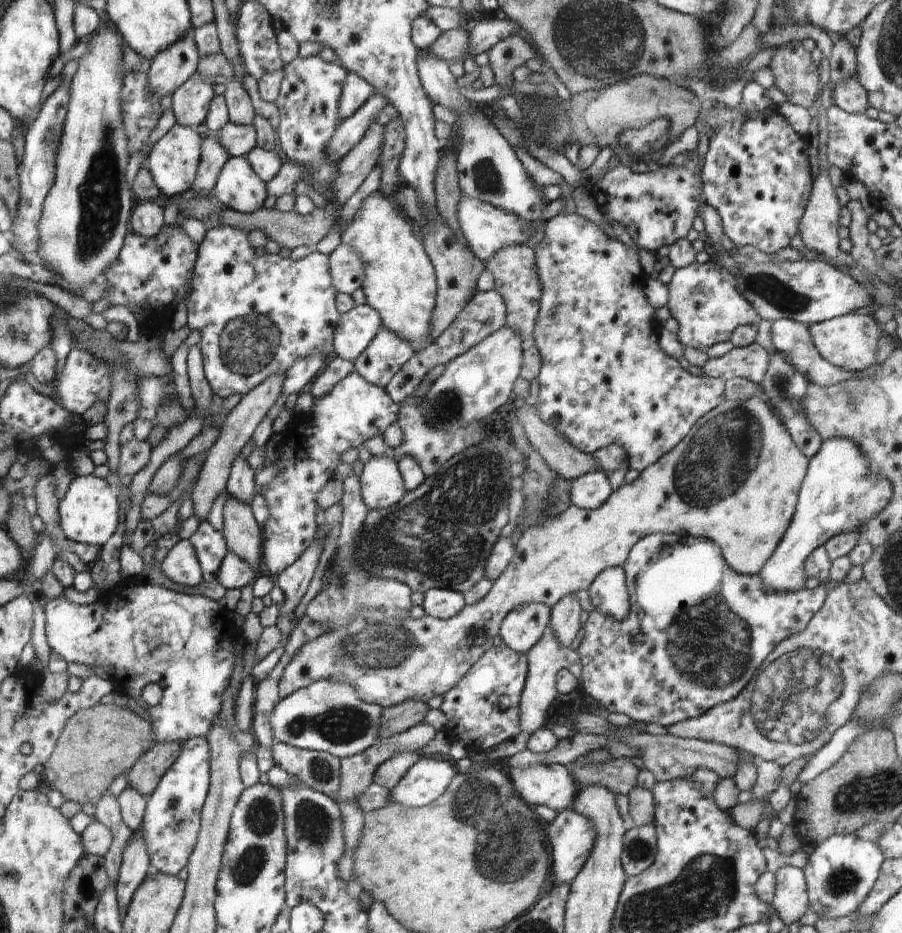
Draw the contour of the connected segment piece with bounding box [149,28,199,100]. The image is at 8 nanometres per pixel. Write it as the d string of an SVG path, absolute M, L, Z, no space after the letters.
M194 28L188 32L188 36L182 37L176 44L170 45L152 59L149 89L159 100L167 94L174 94L176 89L197 72L199 54L193 30Z

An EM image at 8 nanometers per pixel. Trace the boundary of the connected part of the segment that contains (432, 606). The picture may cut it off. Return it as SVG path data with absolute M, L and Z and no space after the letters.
M430 589L424 593L423 608L427 615L437 619L449 619L464 609L461 592L448 589Z

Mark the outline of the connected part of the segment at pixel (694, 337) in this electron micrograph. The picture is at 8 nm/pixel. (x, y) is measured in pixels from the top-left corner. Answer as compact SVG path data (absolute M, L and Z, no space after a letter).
M695 260L688 266L676 269L668 285L670 298L667 306L671 317L678 322L679 329L676 340L680 341L684 347L698 349L706 353L706 348L710 348L710 346L714 346L718 342L731 340L732 334L740 326L758 325L760 318L754 312L754 308L744 300L744 296L736 290L736 281L735 276L732 276L726 269L710 260L703 264L699 264Z

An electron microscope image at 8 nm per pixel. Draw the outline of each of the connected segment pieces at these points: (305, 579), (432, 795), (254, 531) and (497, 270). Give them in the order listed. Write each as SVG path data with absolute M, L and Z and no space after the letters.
M319 538L313 542L302 557L274 578L285 598L279 611L287 614L290 619L294 618L294 610L306 593L310 580L318 568L318 560L324 550L325 539Z
M420 757L398 781L391 792L391 802L407 807L423 807L440 798L454 778L446 760Z
M228 494L223 506L223 534L229 552L243 558L257 577L264 573L264 532L247 502Z
M512 245L500 249L487 263L484 263L495 278L494 291L500 294L505 302L506 325L520 334L522 340L533 338L543 293L535 252L536 250L526 245Z

